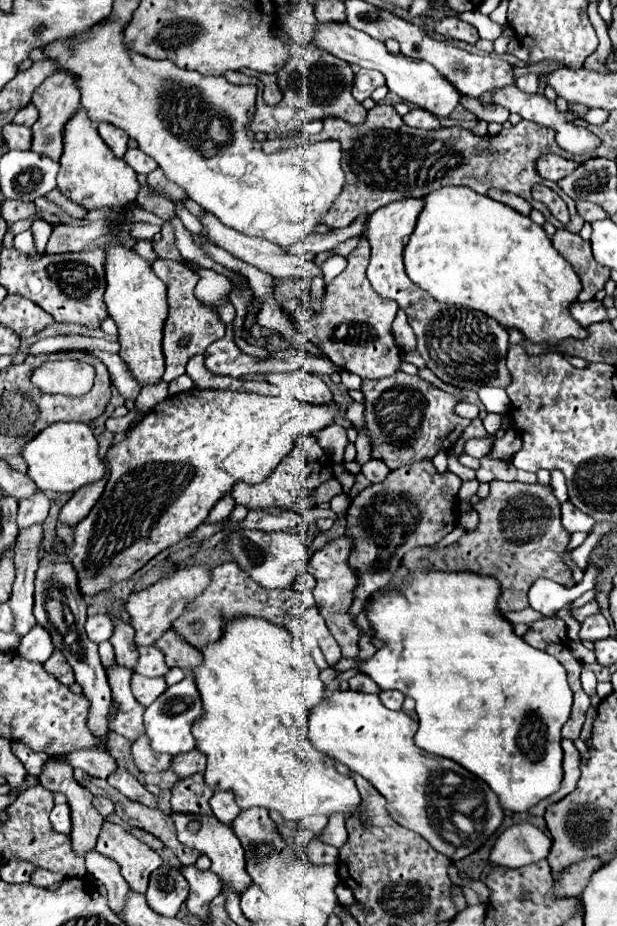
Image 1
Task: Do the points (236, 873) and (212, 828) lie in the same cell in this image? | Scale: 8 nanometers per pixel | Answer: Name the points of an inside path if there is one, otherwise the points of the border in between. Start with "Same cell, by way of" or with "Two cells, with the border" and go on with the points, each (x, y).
Same cell, by way of (230, 849)

